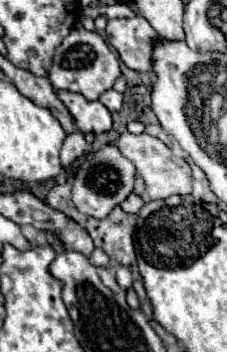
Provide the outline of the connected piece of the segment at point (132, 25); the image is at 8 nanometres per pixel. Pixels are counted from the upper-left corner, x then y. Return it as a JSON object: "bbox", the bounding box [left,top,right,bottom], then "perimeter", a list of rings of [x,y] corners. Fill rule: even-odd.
{"bbox":[106,17,162,73],"perimeter":[[[144,17],[110,19],[106,37],[126,67],[140,73],[152,73],[152,51],[162,39]]]}

